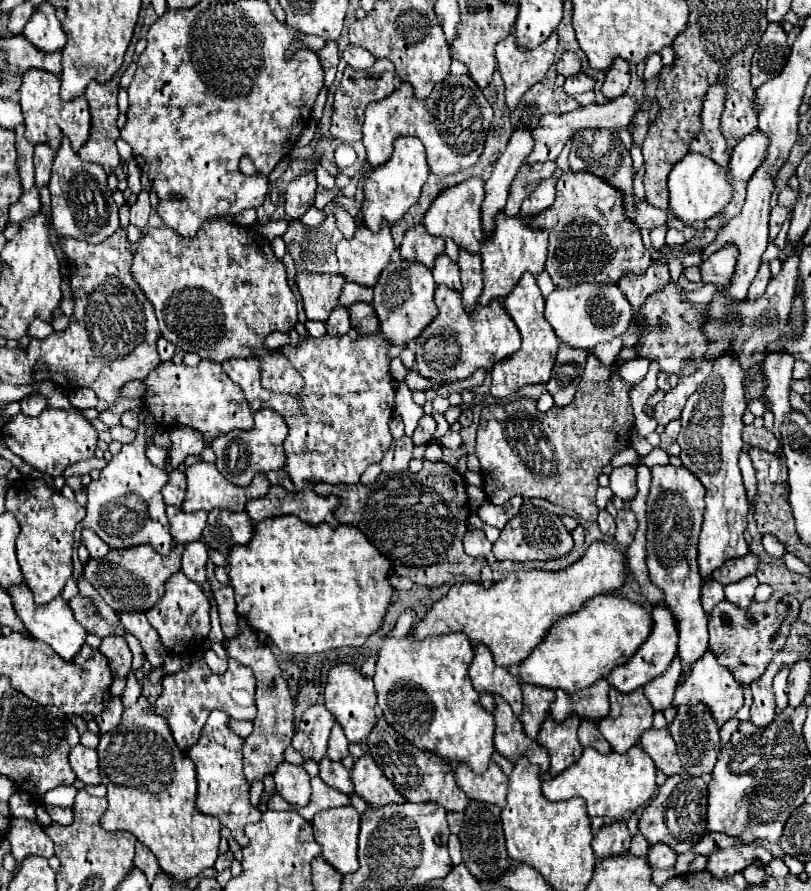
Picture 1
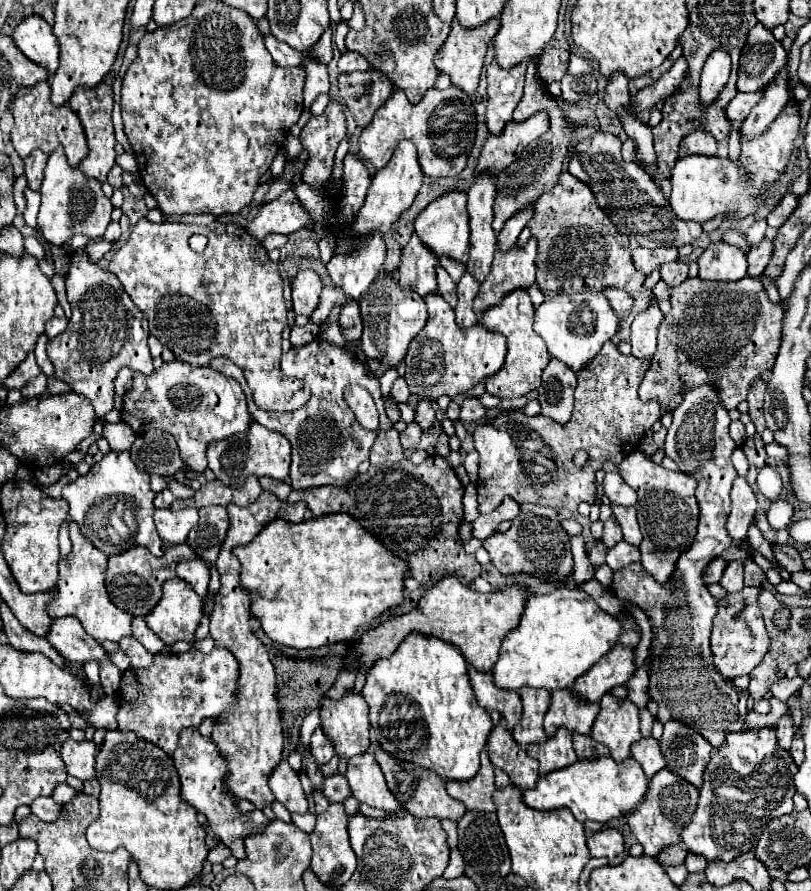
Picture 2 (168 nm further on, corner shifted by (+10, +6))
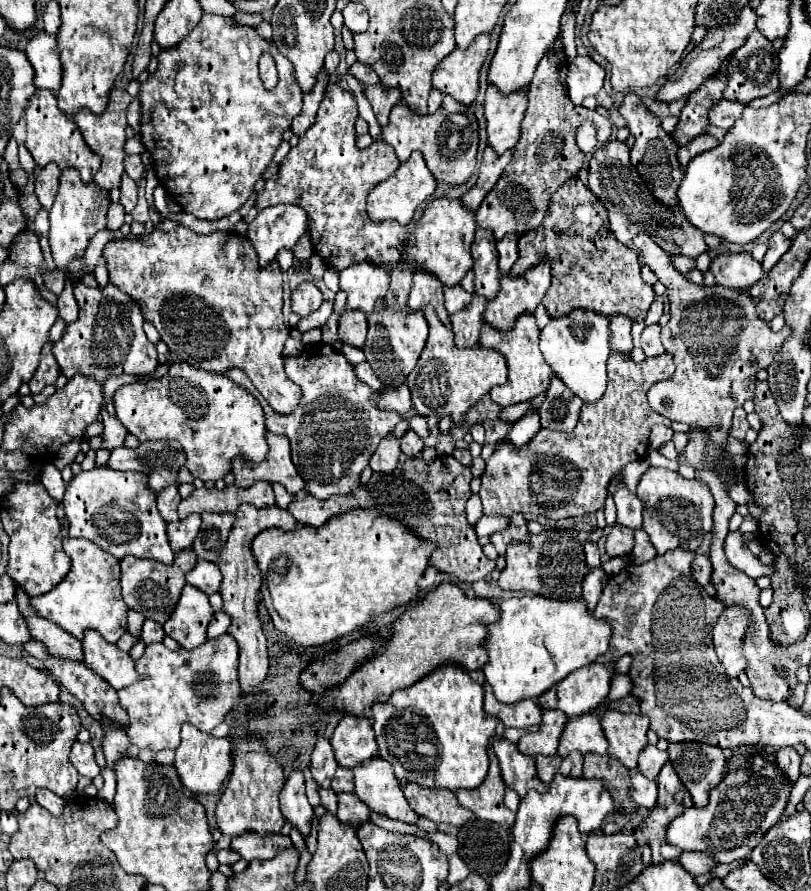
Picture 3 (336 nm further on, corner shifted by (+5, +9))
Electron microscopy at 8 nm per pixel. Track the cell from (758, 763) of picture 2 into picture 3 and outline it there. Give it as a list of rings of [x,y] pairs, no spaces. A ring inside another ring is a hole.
[[[750,754],[746,764],[746,768],[724,774],[720,784],[710,792],[704,808],[690,808],[674,818],[668,826],[668,842],[680,846],[680,850],[706,852],[720,864],[748,860],[766,830],[782,818],[792,782],[778,764],[766,760],[764,754]]]

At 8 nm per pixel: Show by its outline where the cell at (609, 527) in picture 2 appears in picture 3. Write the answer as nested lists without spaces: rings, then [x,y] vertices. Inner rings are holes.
[[[614,524],[606,538],[606,552],[610,556],[626,556],[634,546],[634,534],[626,526]]]

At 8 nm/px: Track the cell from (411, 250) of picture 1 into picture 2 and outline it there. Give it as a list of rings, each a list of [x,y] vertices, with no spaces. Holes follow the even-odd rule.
[[[417,235],[403,247],[401,265],[399,265],[399,285],[413,289],[421,297],[427,293],[437,293],[435,267],[439,261],[433,253],[427,253],[427,247],[419,241]]]

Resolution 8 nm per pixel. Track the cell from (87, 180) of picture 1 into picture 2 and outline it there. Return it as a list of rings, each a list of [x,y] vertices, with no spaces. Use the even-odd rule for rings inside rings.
[[[57,147],[53,155],[49,155],[49,163],[45,167],[45,179],[41,187],[41,209],[39,209],[39,231],[47,239],[49,245],[61,247],[71,241],[73,235],[87,235],[91,239],[103,237],[107,225],[111,223],[113,205],[101,191],[101,183],[89,179],[67,163],[63,147]]]

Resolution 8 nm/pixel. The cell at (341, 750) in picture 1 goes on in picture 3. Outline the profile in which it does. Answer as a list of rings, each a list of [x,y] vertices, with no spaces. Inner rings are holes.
[[[320,736],[316,740],[310,770],[312,770],[312,776],[318,782],[318,786],[322,786],[322,788],[330,786],[330,782],[338,770],[338,762],[334,758],[334,750],[332,750],[330,740],[326,736]]]

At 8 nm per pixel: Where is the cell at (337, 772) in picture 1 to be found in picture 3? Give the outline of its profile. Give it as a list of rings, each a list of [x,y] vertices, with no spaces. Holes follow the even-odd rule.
[[[338,792],[338,812],[336,814],[342,822],[350,822],[358,826],[360,822],[368,820],[370,810],[364,806],[364,802],[360,802],[360,798],[356,798],[354,792]]]

